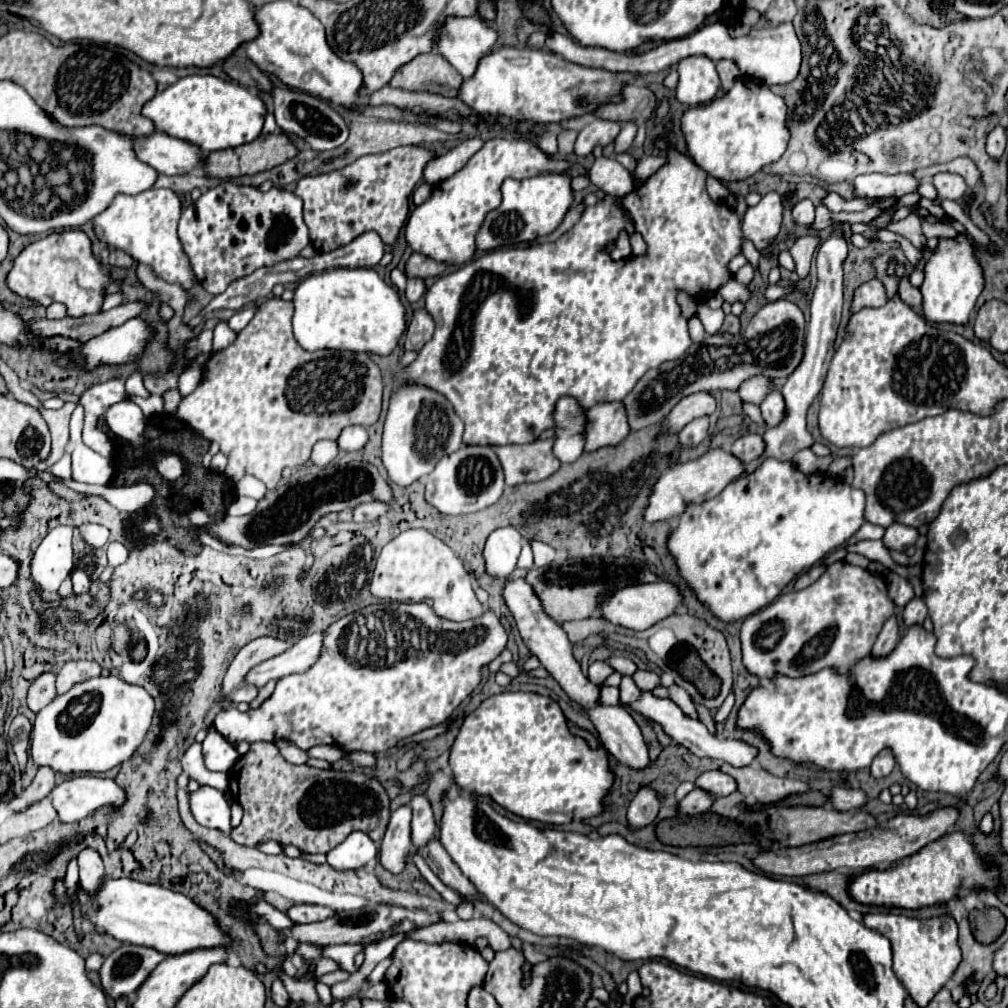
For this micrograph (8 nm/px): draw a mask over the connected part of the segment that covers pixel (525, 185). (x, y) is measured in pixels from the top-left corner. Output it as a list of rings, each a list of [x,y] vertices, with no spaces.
[[[543,172],[531,178],[523,180],[513,180],[507,178],[501,184],[501,204],[499,208],[487,212],[477,238],[475,246],[481,252],[495,250],[495,248],[511,248],[511,246],[521,246],[527,244],[535,238],[551,234],[567,214],[571,202],[573,202],[573,190],[571,190],[571,178],[567,174],[553,174],[553,172]]]

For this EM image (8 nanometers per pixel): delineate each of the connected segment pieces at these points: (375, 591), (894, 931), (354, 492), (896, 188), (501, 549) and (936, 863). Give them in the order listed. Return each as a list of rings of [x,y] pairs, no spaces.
[[[405,530],[383,548],[373,572],[371,594],[387,602],[433,600],[433,612],[455,622],[479,618],[485,612],[481,602],[475,598],[473,582],[463,568],[463,562],[447,544],[427,530]]]
[[[865,914],[863,924],[889,938],[893,950],[893,968],[901,984],[919,1006],[927,1006],[939,988],[953,976],[961,962],[961,950],[957,946],[957,924],[951,916],[937,918],[911,918],[905,914]]]
[[[349,462],[345,466],[331,464],[317,474],[305,474],[295,480],[283,482],[279,488],[269,490],[249,516],[241,516],[241,518],[225,516],[223,520],[211,520],[207,512],[197,508],[189,514],[189,520],[195,528],[205,530],[207,534],[211,534],[213,538],[225,544],[235,544],[235,546],[243,546],[251,550],[265,544],[283,546],[283,544],[299,542],[307,538],[313,526],[329,512],[341,512],[345,508],[353,508],[361,502],[371,502],[371,500],[389,502],[391,498],[393,498],[393,492],[389,484],[381,478],[381,474],[377,472],[373,464]]]
[[[863,174],[855,178],[857,198],[901,198],[919,188],[913,174]]]
[[[507,526],[491,532],[483,550],[487,576],[491,576],[493,580],[507,580],[517,568],[521,548],[523,536],[515,528]]]
[[[953,832],[939,838],[937,842],[931,842],[921,852],[901,860],[889,870],[867,870],[859,876],[853,876],[849,884],[849,892],[857,902],[875,906],[899,906],[911,910],[947,902],[955,896],[975,892],[977,888],[999,888],[999,872],[997,868],[987,870],[987,866],[979,860],[977,850],[963,832]]]

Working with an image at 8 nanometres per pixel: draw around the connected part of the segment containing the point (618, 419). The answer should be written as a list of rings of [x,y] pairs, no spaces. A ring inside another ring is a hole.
[[[621,402],[597,404],[587,410],[585,452],[595,452],[603,446],[619,446],[627,434],[629,424]]]

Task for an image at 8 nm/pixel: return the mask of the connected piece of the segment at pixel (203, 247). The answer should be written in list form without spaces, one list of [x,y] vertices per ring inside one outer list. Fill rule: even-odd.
[[[221,182],[191,202],[179,220],[179,238],[191,260],[197,282],[213,296],[257,268],[275,266],[283,260],[293,260],[311,242],[309,228],[303,222],[301,198],[285,188],[269,188],[267,192],[255,186],[239,186]]]

